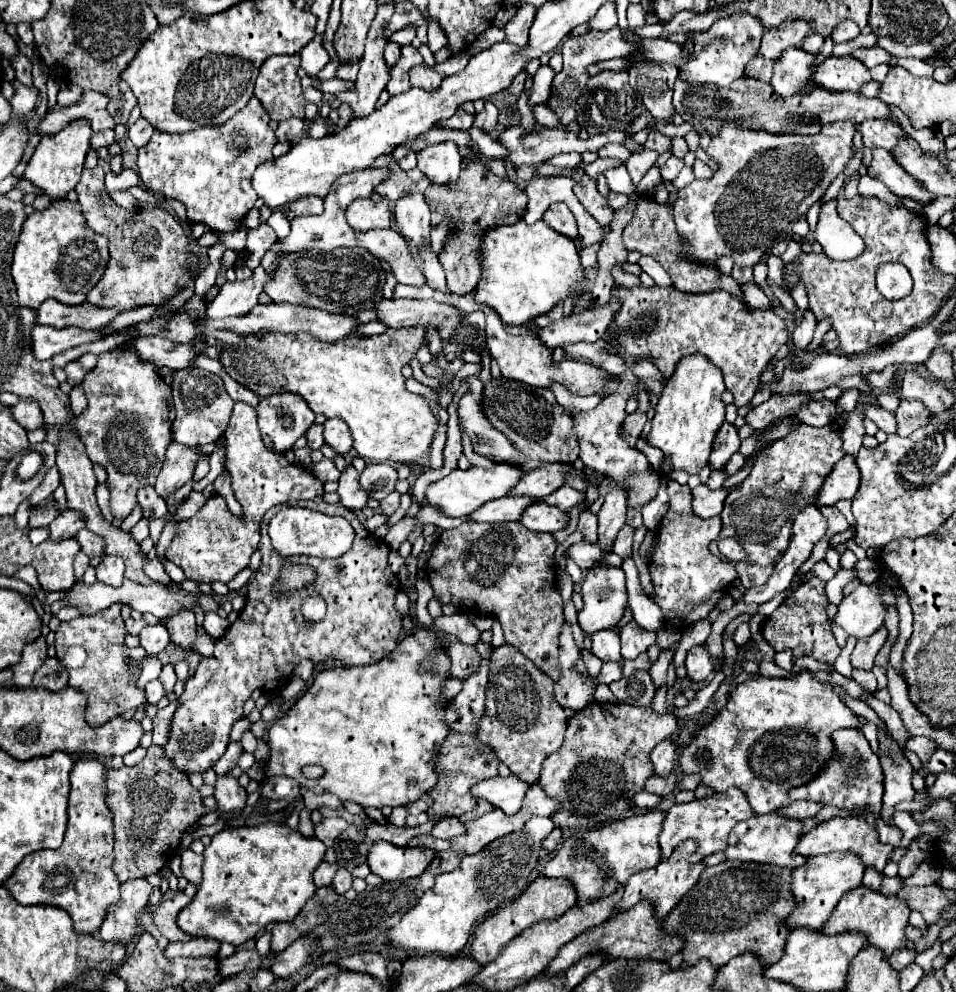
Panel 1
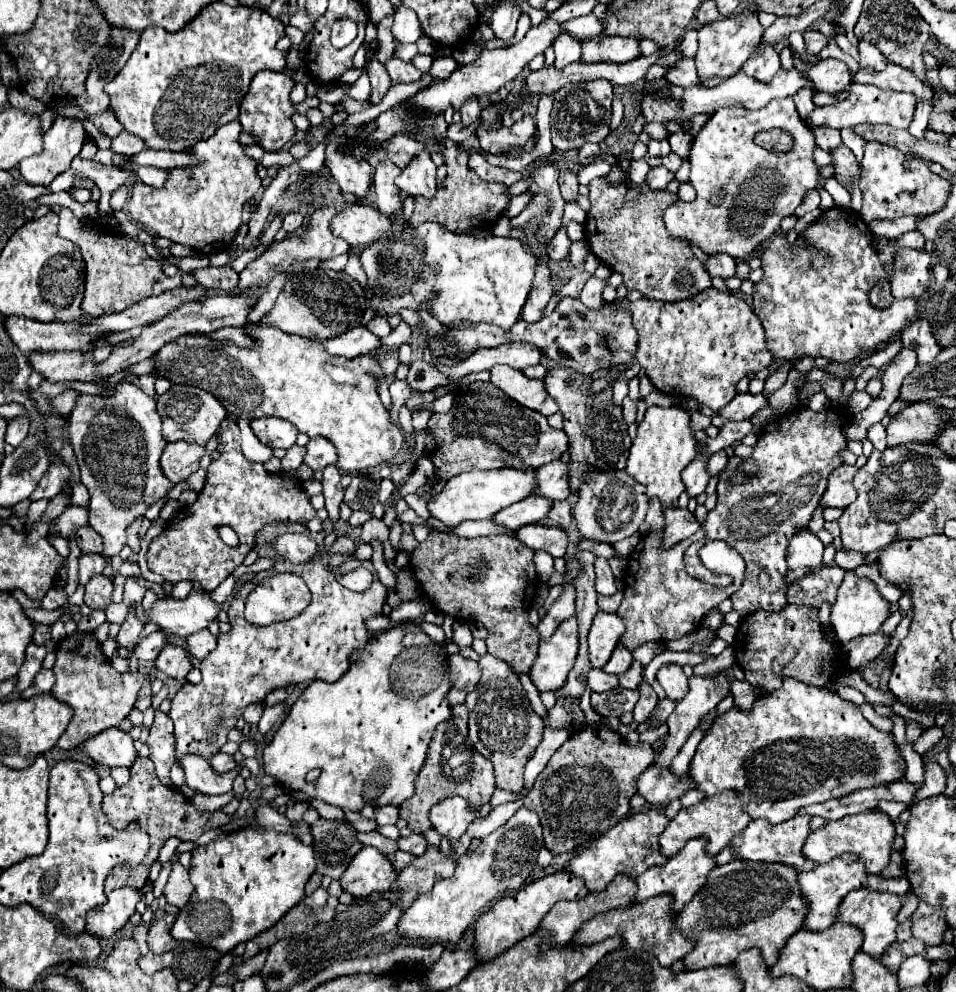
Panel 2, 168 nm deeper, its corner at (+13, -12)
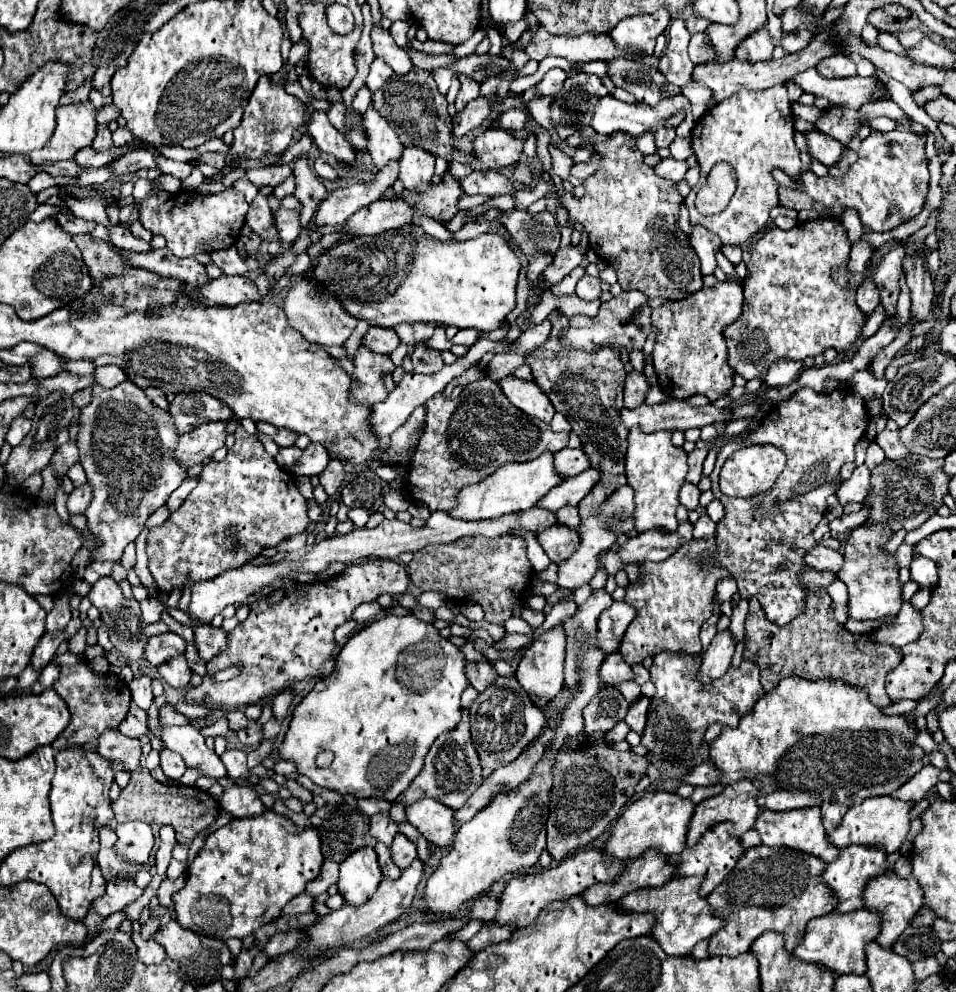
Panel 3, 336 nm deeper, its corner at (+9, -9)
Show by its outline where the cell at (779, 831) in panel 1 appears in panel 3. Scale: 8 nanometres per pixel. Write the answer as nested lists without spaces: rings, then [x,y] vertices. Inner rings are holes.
[[[812,806],[812,808],[800,808],[800,810],[792,810],[792,812],[772,812],[772,810],[764,810],[754,826],[760,832],[762,844],[764,846],[788,846],[788,848],[796,848],[802,852],[808,852],[812,856],[822,858],[824,862],[832,862],[838,858],[840,850],[836,850],[836,846],[832,846],[826,838],[826,830],[822,826],[822,816],[820,816],[820,808]]]

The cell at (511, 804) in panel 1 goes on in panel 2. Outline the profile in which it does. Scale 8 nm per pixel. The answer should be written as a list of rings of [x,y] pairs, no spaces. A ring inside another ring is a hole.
[[[450,797],[432,807],[430,821],[440,835],[460,839],[468,831],[470,823],[486,817],[490,811],[490,803],[482,805],[480,809],[472,809],[468,807],[468,801],[464,801],[462,797]]]

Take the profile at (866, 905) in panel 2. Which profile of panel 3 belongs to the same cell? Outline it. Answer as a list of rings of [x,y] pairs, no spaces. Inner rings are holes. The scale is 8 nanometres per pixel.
[[[880,874],[868,882],[868,886],[864,890],[864,906],[868,910],[878,910],[878,914],[882,916],[882,930],[880,930],[876,942],[882,948],[892,948],[896,938],[906,930],[906,926],[912,922],[912,918],[924,906],[924,892],[920,890],[920,884],[912,876],[900,878],[898,874]]]

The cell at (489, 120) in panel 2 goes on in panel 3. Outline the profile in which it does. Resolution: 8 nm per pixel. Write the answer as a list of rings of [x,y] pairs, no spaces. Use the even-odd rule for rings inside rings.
[[[486,130],[474,138],[472,154],[484,164],[486,170],[498,170],[504,166],[514,166],[522,152],[520,140],[502,130]]]

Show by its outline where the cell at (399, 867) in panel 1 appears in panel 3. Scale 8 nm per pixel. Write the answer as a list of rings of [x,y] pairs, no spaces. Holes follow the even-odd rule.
[[[360,848],[340,864],[338,894],[350,906],[364,904],[378,888],[382,872],[378,866],[376,852],[372,848]]]

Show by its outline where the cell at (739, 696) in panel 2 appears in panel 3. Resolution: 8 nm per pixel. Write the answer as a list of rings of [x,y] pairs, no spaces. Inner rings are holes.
[[[662,652],[652,658],[652,666],[648,668],[648,672],[650,672],[650,680],[656,686],[656,694],[650,700],[650,708],[646,714],[646,728],[640,734],[642,736],[640,744],[646,746],[648,756],[652,756],[656,760],[664,760],[664,762],[692,762],[694,756],[698,754],[698,748],[700,748],[710,724],[718,722],[718,724],[730,726],[730,728],[738,726],[738,720],[744,714],[752,712],[752,706],[756,704],[756,700],[764,696],[764,688],[760,684],[754,662],[742,660],[740,666],[730,666],[728,674],[724,674],[724,678],[712,680],[708,686],[704,686],[704,682],[700,682],[696,678],[696,674],[700,670],[700,662],[702,662],[700,654],[680,656],[680,654],[672,654],[672,652]]]

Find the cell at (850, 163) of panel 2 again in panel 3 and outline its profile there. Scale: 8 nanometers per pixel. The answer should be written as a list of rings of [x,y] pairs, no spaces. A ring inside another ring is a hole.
[[[818,130],[806,132],[808,140],[808,154],[818,158],[826,166],[834,166],[842,154],[842,144],[834,138],[828,138],[828,134],[820,134]]]

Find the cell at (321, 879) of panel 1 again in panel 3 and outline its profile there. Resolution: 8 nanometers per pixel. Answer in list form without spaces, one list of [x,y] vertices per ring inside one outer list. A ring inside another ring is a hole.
[[[326,858],[324,864],[322,864],[320,876],[306,886],[306,892],[308,892],[310,896],[320,896],[320,894],[324,894],[336,880],[338,880],[338,864],[332,862],[332,858]]]

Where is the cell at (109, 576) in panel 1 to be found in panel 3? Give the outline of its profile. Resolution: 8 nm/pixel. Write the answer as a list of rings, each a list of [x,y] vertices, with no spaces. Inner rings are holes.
[[[110,576],[100,578],[100,580],[92,586],[88,598],[90,598],[90,602],[102,612],[100,618],[102,618],[102,622],[108,626],[108,636],[110,636],[112,646],[114,646],[124,658],[128,658],[128,660],[132,660],[132,662],[138,662],[138,660],[144,656],[144,646],[146,646],[146,642],[148,642],[148,638],[146,638],[146,634],[144,634],[146,624],[144,624],[142,614],[140,614],[140,604],[132,604],[128,598],[124,598],[120,586],[118,586]]]

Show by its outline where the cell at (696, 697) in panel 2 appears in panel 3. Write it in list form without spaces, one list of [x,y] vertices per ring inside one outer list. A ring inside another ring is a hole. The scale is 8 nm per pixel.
[[[730,630],[718,632],[714,636],[710,648],[704,652],[704,660],[702,660],[702,666],[700,666],[698,676],[700,676],[702,682],[710,682],[710,680],[726,674],[726,670],[730,668],[730,662],[732,662],[734,646],[736,646],[736,640],[734,640]]]

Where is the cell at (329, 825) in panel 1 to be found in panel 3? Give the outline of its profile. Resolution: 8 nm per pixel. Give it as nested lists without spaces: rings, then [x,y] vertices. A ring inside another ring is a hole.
[[[226,786],[220,796],[220,808],[234,818],[246,818],[246,816],[258,816],[266,810],[266,806],[260,802],[258,794],[252,788],[246,786]]]

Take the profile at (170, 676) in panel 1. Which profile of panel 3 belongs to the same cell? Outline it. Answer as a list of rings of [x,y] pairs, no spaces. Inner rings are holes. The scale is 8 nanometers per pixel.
[[[78,662],[74,666],[62,666],[60,678],[56,680],[56,684],[52,688],[62,696],[62,700],[66,702],[66,706],[72,714],[66,730],[52,742],[52,748],[56,752],[64,750],[64,748],[82,746],[82,744],[98,738],[104,730],[118,728],[120,722],[126,718],[128,706],[132,700],[130,690],[126,690],[126,684],[118,676],[94,674],[86,662]]]

